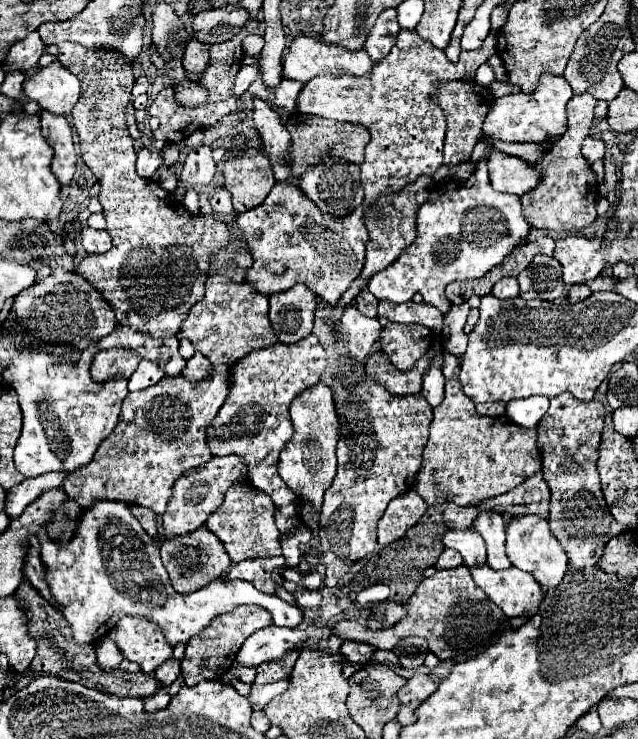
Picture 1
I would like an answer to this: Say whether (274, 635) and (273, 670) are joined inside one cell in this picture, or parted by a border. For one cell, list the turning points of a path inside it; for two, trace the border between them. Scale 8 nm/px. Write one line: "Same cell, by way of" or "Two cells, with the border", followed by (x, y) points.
Two cells, with the border (257, 667), (265, 662), (280, 661), (291, 650), (300, 651)

